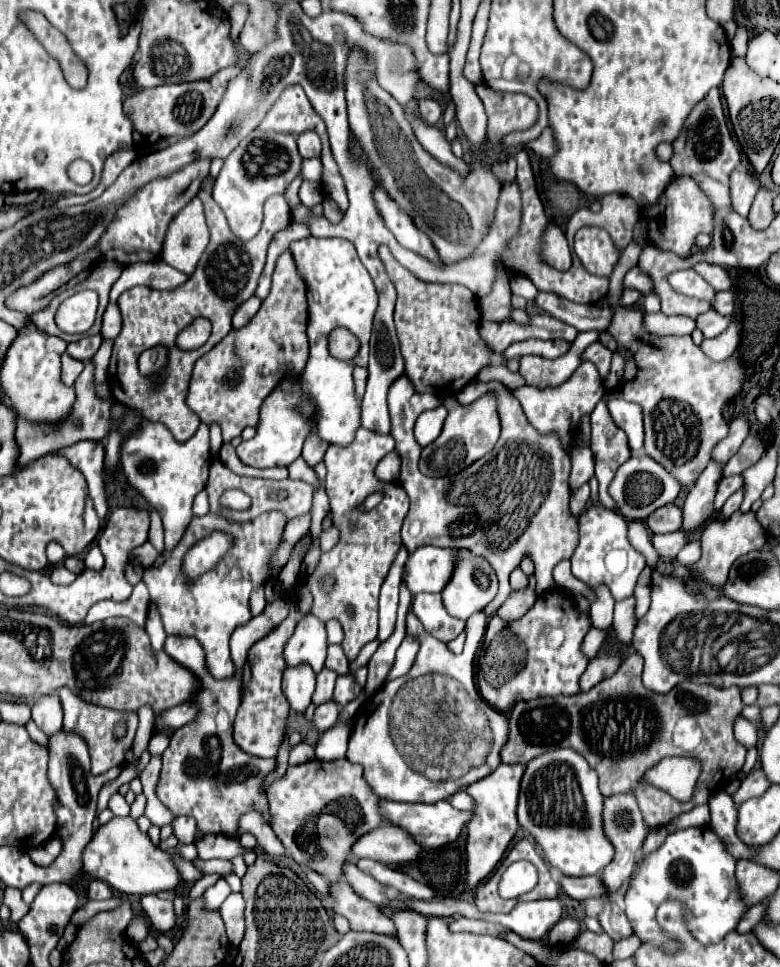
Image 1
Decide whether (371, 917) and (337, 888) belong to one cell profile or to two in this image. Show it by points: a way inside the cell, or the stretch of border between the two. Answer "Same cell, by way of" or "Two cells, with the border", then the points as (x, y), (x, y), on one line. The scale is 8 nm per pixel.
Same cell, by way of (347, 913)

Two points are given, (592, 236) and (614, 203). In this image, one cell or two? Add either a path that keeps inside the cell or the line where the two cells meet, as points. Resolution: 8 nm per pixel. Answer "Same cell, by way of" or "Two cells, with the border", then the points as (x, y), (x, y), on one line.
Two cells, with the border (572, 249), (575, 234), (580, 229), (583, 229), (587, 226), (602, 227), (602, 229), (605, 229), (614, 238)

